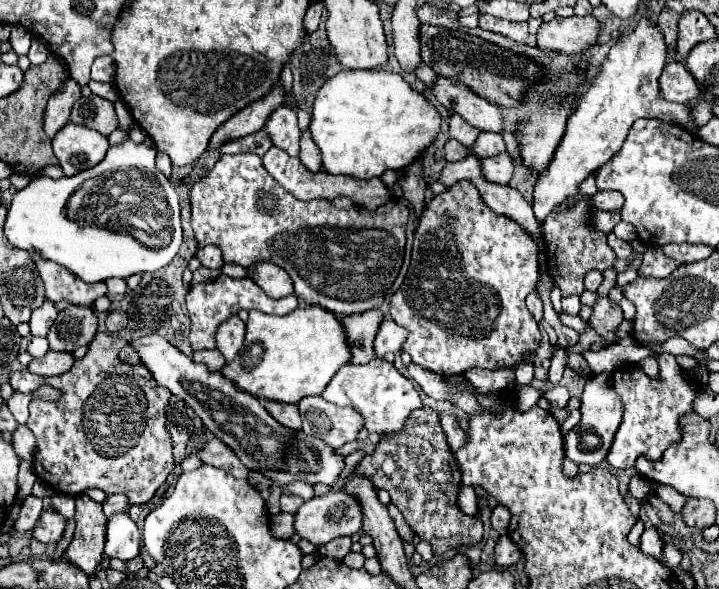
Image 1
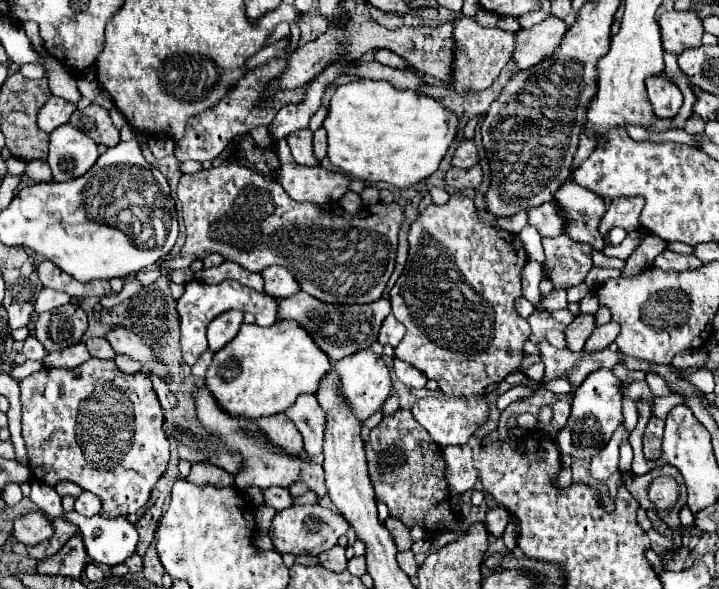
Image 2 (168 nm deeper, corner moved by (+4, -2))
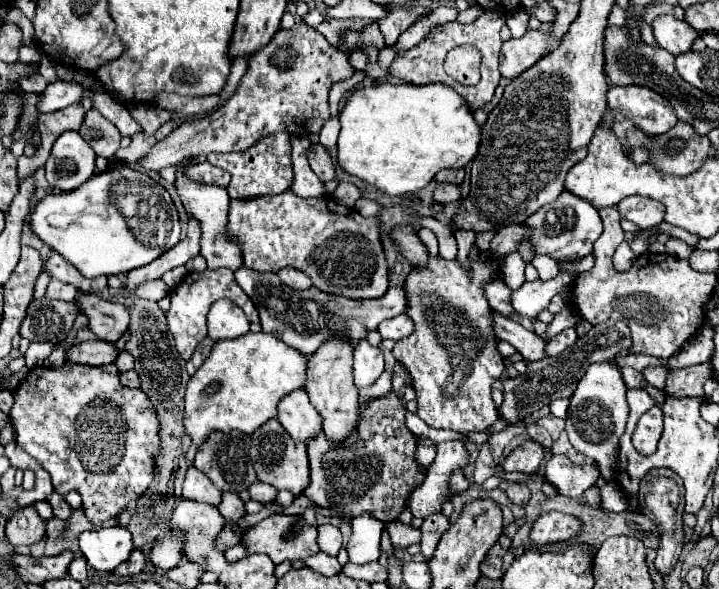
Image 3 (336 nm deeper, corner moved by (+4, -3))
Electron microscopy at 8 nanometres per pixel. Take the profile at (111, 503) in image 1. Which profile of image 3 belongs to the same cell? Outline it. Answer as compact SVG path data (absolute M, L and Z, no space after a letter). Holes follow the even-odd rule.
M52 493L50 497L46 497L46 501L54 507L54 517L58 517L58 519L70 519L70 515L74 513L74 509L58 493Z

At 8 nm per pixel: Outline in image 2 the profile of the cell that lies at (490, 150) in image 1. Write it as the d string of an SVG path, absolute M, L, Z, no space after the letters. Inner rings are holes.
M462 140L460 146L456 148L450 164L456 166L456 168L462 168L462 170L468 170L468 168L476 166L478 164L478 150L476 150L474 140Z

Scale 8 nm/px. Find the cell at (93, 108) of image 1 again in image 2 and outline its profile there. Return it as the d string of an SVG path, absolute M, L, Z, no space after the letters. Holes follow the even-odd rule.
M90 104L86 110L76 110L70 118L70 124L90 136L96 144L104 144L110 148L120 142L120 132L112 124L108 110L96 104Z

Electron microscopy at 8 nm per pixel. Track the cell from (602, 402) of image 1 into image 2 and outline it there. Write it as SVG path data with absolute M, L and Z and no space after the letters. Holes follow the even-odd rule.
M608 368L594 370L574 390L572 412L570 412L566 426L558 432L556 444L562 454L588 460L588 458L596 456L608 444L608 438L612 438L614 430L620 424L622 424L622 382Z

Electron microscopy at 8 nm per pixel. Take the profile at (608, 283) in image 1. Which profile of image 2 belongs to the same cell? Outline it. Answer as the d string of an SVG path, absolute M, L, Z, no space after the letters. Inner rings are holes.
M592 268L584 282L586 282L586 286L590 290L596 290L598 284L602 284L602 282L606 282L610 278L618 278L620 274L622 274L622 270L616 270L616 268Z

